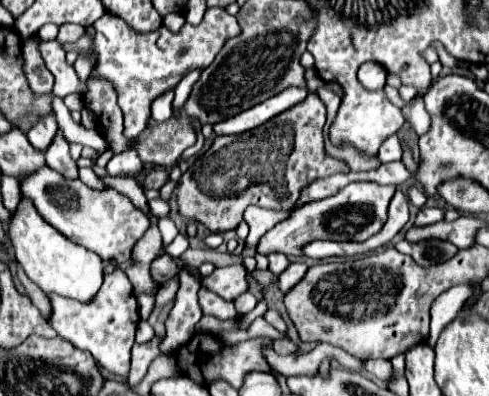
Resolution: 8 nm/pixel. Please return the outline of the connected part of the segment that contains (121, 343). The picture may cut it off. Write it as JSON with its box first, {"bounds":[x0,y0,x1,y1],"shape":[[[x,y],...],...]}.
{"bounds":[46,270,140,378],"shape":[[[114,270],[104,276],[102,288],[90,302],[76,302],[74,298],[46,294],[52,304],[50,326],[58,332],[60,338],[72,342],[80,350],[88,350],[94,360],[112,376],[122,378],[130,370],[130,348],[134,344],[136,324],[140,320],[138,302],[132,294],[132,284],[122,270]]]}

